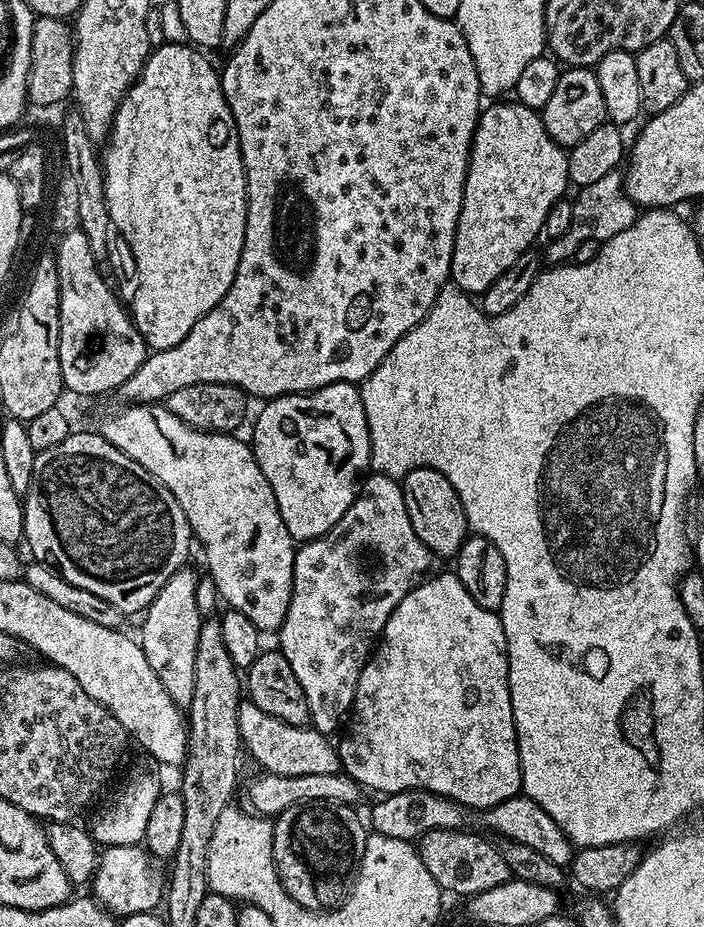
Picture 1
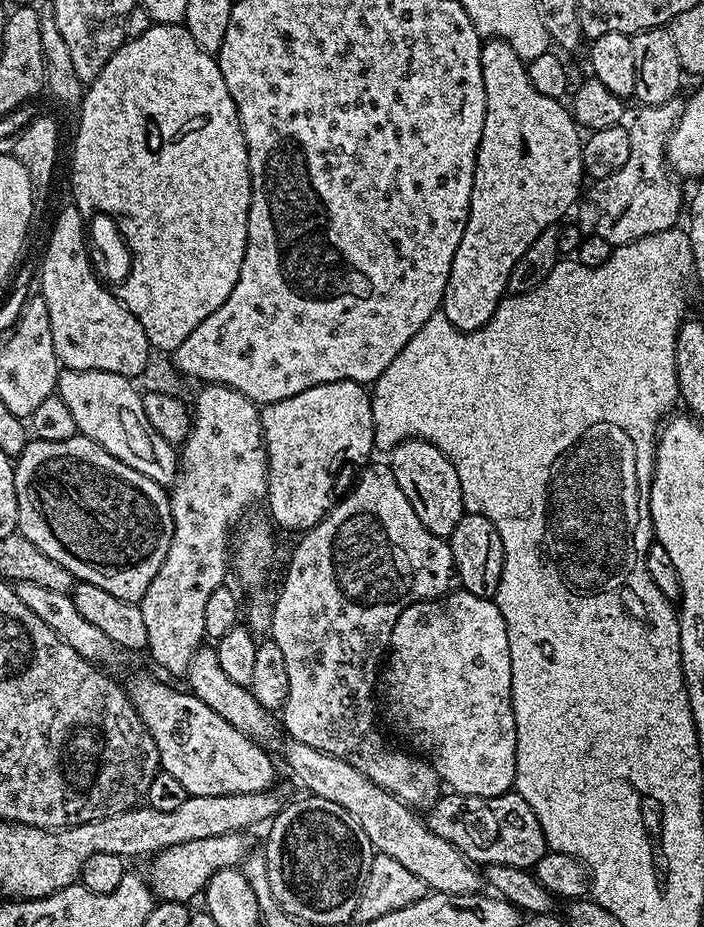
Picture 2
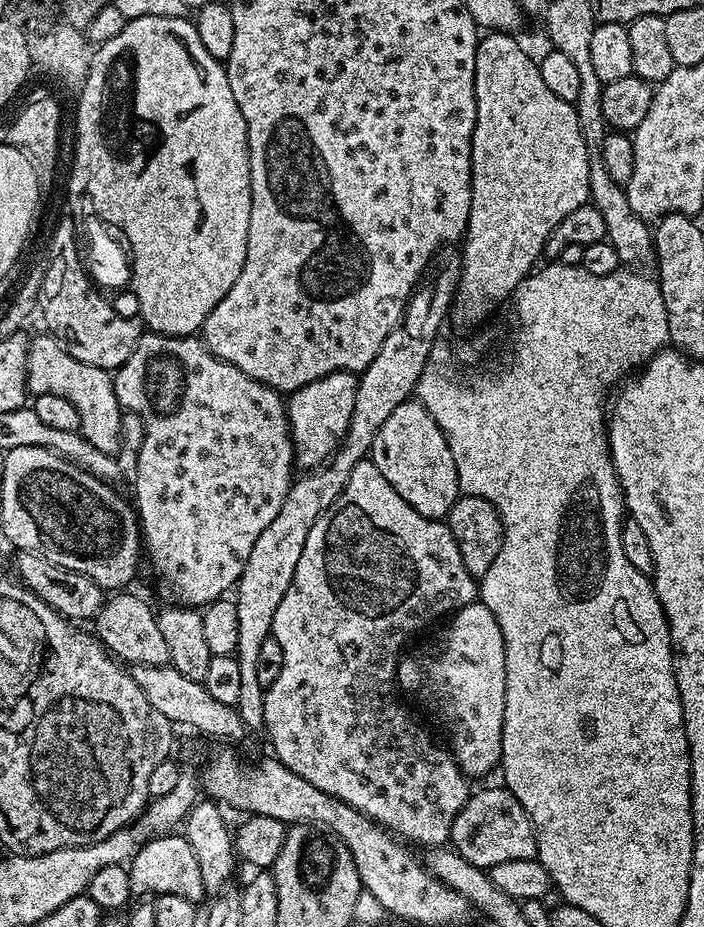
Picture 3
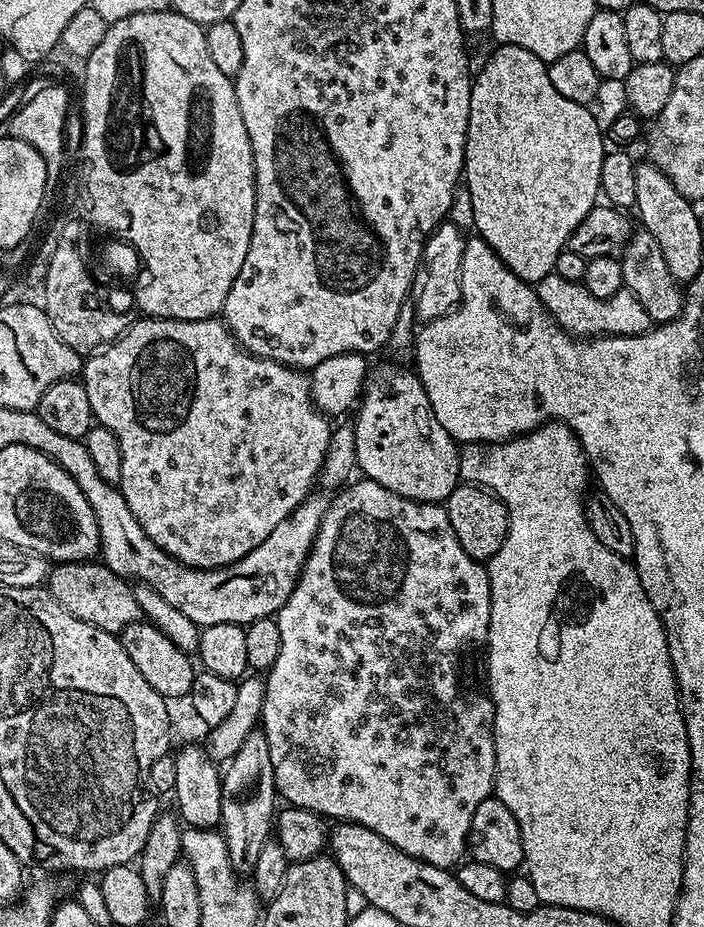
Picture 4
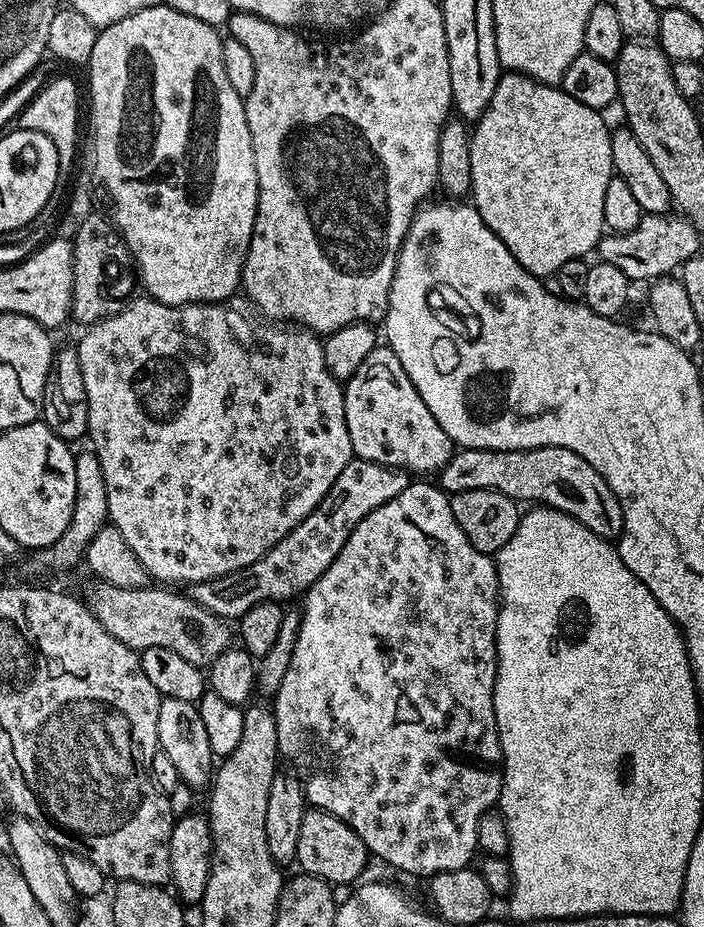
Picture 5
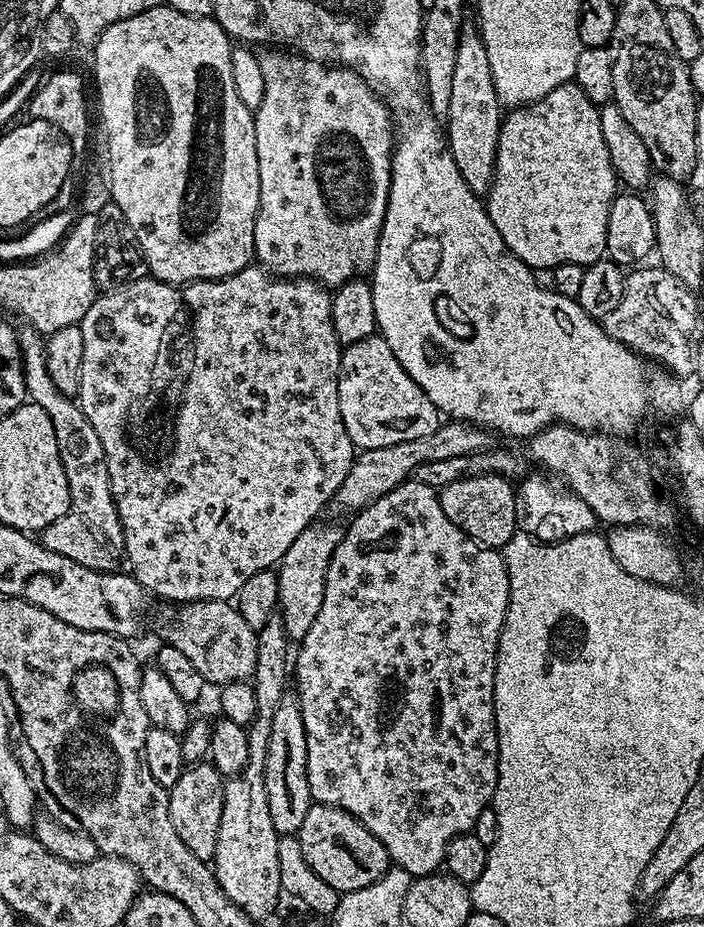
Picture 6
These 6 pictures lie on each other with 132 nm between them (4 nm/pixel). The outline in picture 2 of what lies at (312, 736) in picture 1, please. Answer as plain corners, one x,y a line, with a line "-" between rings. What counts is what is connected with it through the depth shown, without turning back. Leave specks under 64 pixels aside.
208,644
200,646
195,652
194,658
191,659
185,676
187,687
193,696
205,702
206,706
215,710
230,722
240,733
251,736
259,744
267,744
275,740
277,734
280,734
279,723
270,718
269,709
261,706
257,699
254,698
249,687
238,686
236,682
230,680
219,665
218,656
215,647

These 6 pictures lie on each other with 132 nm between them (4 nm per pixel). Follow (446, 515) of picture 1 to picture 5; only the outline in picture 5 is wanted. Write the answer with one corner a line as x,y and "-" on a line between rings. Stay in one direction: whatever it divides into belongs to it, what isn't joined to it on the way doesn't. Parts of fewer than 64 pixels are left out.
377,346
362,358
362,366
343,385
346,430
350,430
352,455
391,468
415,472
439,473
452,456
452,439
434,422
434,414
426,410
426,402
418,394
414,382
402,370
398,354
387,346

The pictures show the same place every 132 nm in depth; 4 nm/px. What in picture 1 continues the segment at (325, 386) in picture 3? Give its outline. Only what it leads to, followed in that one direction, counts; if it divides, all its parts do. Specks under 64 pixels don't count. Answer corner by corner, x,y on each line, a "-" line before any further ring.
328,384
314,392
278,396
265,404
252,428
252,453
274,490
293,541
317,540
350,510
372,458
360,389
356,384

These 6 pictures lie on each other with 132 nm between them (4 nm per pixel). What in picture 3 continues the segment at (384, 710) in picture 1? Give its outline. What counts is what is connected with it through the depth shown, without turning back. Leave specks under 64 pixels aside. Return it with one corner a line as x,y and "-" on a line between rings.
473,602
459,608
447,621
448,629
444,632
444,645
440,653
427,664
426,661
401,659
396,665
396,679
399,687
413,692
424,704
432,707
432,712
444,723
448,731
447,747
458,766
469,778
488,776
497,771
502,754
502,722
506,714
506,646
498,618
482,602

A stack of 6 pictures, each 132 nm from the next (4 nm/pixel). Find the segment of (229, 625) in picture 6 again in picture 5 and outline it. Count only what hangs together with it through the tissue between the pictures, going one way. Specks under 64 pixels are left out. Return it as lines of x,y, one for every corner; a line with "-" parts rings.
96,580
88,588
86,603
94,618
98,618
98,622
102,622
102,626
106,626
106,630
114,634
114,638
118,638
118,642
122,642
127,648
135,648
137,653
145,652
147,648
161,648
174,650
174,654
197,666
212,664
214,658
218,658
218,654
225,652
233,643
233,629
232,632
228,629
229,621
225,617
206,610
206,606
194,602
191,595
184,593
183,596
180,592
183,591
173,590
168,586
119,588
110,586
105,580

